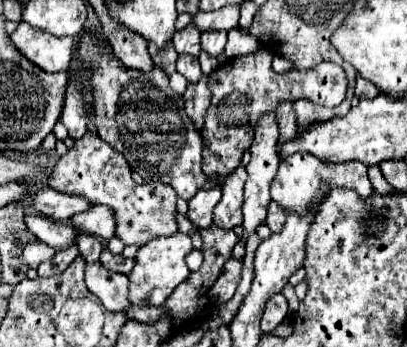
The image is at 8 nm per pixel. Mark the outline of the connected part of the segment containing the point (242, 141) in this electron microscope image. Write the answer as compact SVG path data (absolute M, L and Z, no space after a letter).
M259 48L253 54L243 54L227 60L223 66L217 66L209 74L209 90L213 98L207 110L205 126L201 130L203 172L209 178L225 180L225 176L241 164L243 154L251 148L257 120L263 114L275 112L281 102L307 98L319 106L333 108L345 100L347 76L339 64L323 62L311 70L289 70L275 74L271 68L271 58L273 54Z

